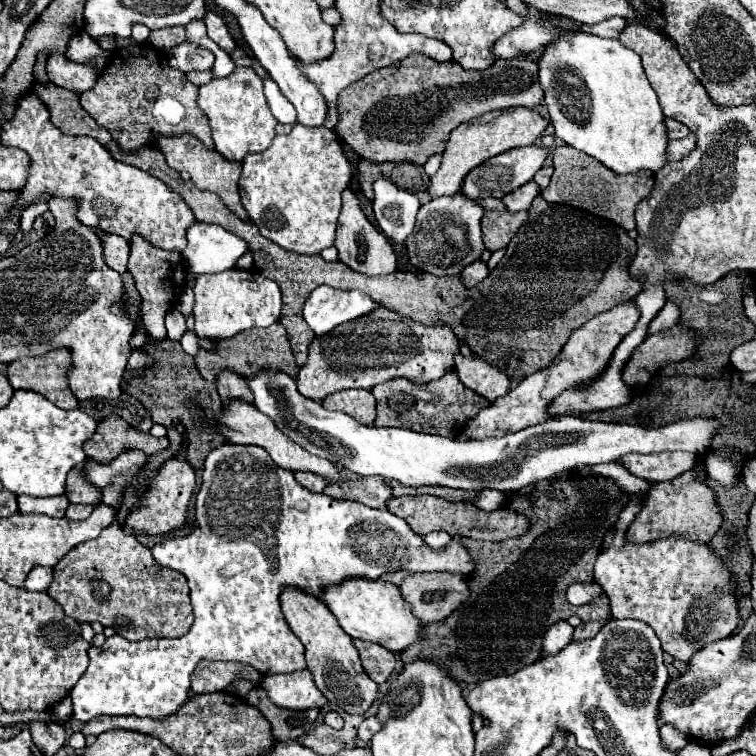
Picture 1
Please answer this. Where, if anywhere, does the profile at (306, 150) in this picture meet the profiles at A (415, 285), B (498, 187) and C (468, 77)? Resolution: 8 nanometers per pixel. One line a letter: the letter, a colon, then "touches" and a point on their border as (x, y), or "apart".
A: touches (277, 243)
B: apart
C: touches (337, 135)

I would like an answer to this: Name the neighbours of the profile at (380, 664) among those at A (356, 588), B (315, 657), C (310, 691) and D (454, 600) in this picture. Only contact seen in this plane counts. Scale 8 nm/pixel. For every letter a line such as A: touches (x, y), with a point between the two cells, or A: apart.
A: touches (374, 643)
B: touches (362, 665)
C: apart
D: apart

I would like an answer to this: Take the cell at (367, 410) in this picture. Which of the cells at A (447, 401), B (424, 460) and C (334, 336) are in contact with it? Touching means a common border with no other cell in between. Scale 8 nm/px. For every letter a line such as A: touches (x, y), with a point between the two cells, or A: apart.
A: touches (376, 406)
B: touches (345, 413)
C: touches (345, 389)

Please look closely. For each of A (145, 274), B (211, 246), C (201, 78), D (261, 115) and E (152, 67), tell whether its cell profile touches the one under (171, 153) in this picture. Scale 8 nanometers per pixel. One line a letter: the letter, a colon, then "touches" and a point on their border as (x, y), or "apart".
A: apart
B: apart
C: apart
D: touches (226, 157)
E: touches (184, 133)

